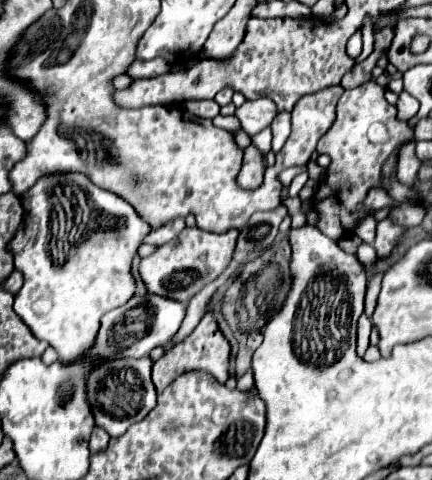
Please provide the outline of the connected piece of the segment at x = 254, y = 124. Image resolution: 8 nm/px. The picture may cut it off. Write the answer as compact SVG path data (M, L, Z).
M257 98L257 100L245 100L243 106L237 108L235 116L239 118L243 130L249 136L259 134L263 128L271 126L273 118L277 116L277 106L271 98Z

